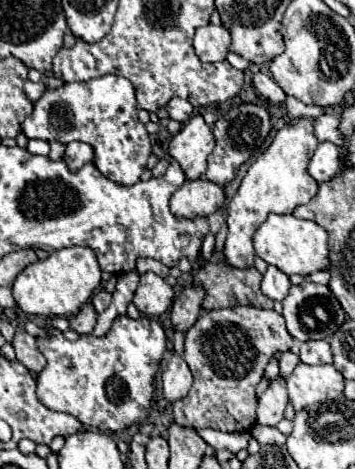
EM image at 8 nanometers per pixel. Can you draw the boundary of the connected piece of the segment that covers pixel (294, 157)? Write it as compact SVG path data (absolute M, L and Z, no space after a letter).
M300 117L288 127L280 129L270 145L270 149L250 165L244 175L236 195L228 203L228 235L224 243L224 259L228 267L248 269L254 267L254 247L252 235L270 213L292 213L298 205L306 205L318 191L318 183L306 173L310 153L314 153L318 141L312 133L312 119Z

